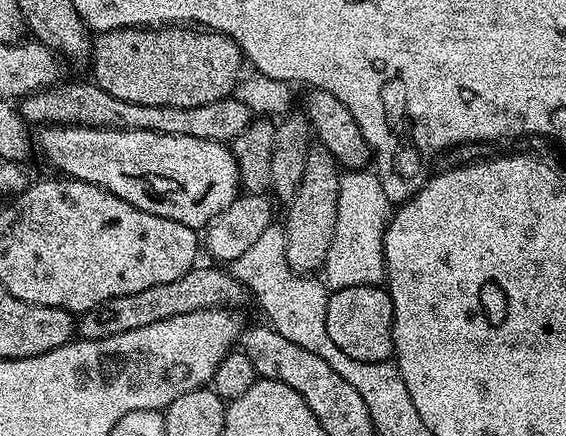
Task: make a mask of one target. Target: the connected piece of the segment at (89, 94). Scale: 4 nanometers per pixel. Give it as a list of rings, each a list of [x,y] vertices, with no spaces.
[[[95,83],[72,85],[69,89],[53,87],[31,93],[19,102],[21,117],[32,127],[45,125],[85,125],[95,129],[121,129],[122,131],[154,131],[162,135],[188,135],[194,139],[210,139],[230,143],[242,135],[254,120],[254,114],[235,96],[229,95],[214,103],[202,103],[202,107],[166,107],[130,103],[126,99],[114,99]]]

